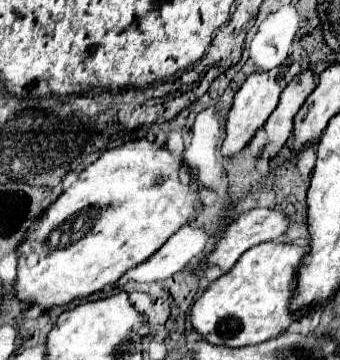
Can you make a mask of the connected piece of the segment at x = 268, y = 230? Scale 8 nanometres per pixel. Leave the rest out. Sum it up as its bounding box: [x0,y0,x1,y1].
[208,208,290,272]

